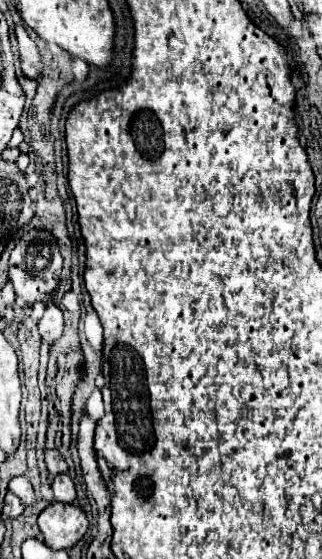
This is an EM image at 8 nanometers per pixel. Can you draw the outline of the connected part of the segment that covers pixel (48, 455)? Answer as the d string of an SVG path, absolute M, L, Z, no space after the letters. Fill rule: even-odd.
M45 450L45 464L51 474L61 474L67 472L67 462L59 454L59 450Z

